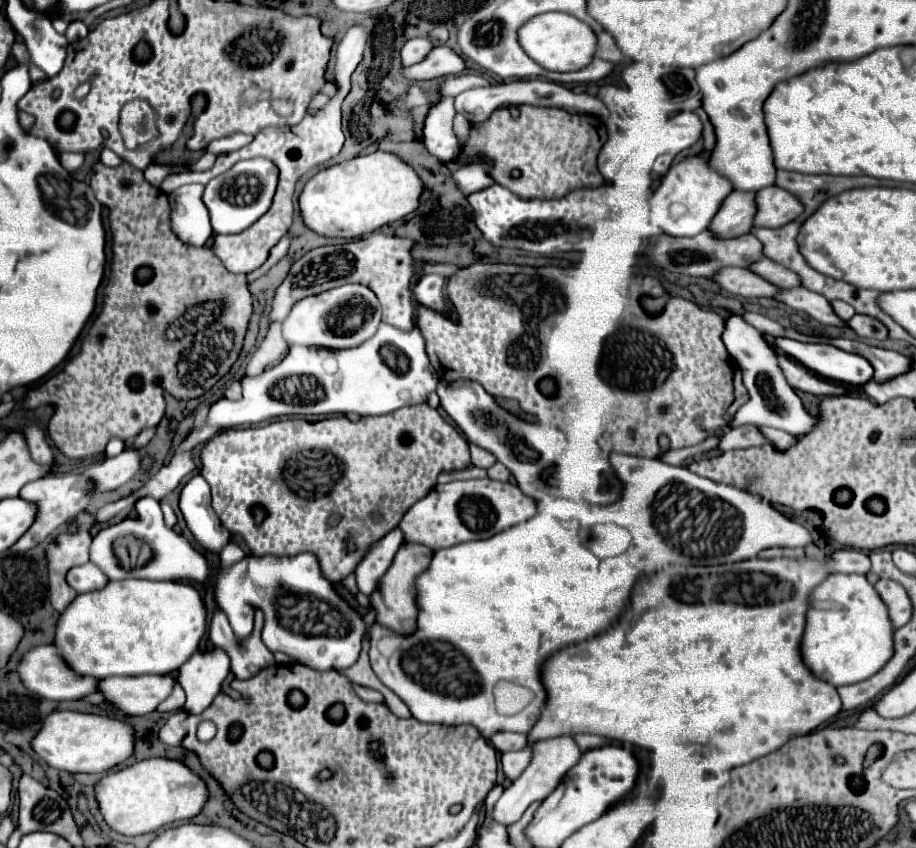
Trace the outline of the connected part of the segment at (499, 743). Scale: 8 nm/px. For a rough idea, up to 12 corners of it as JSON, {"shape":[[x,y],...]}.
{"shape":[[497,732],[491,742],[499,752],[517,751],[527,737],[517,732]]}

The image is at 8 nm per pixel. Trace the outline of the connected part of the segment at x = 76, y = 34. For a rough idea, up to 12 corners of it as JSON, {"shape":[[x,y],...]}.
{"shape":[[79,20],[67,28],[67,40],[75,42],[87,36],[87,26]]}

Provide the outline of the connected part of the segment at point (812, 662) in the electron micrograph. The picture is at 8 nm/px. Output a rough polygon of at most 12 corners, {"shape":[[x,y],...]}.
{"shape":[[863,574],[811,592],[801,658],[835,688],[891,658],[887,608]]}

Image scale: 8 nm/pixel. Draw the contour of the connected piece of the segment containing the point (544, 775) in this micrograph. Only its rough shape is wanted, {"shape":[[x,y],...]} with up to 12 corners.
{"shape":[[573,738],[535,744],[535,762],[503,792],[493,818],[517,822],[579,762]]}

